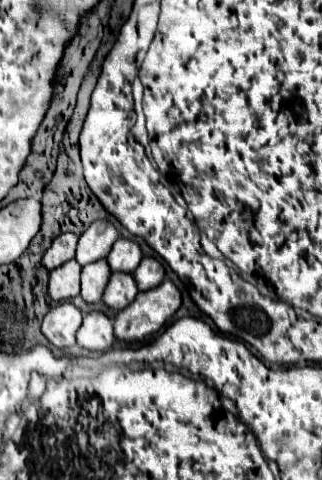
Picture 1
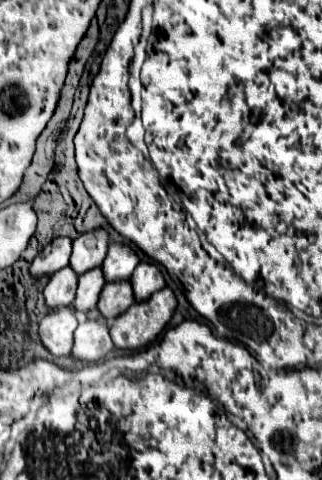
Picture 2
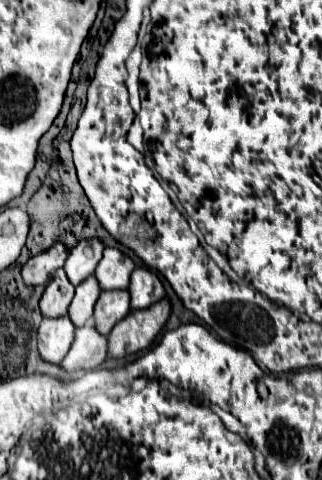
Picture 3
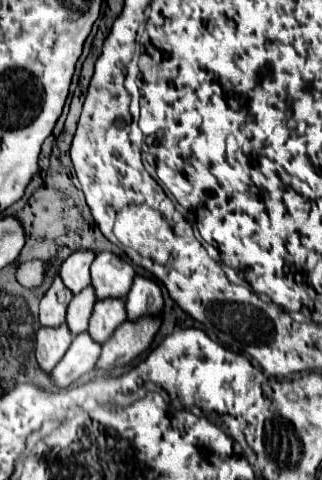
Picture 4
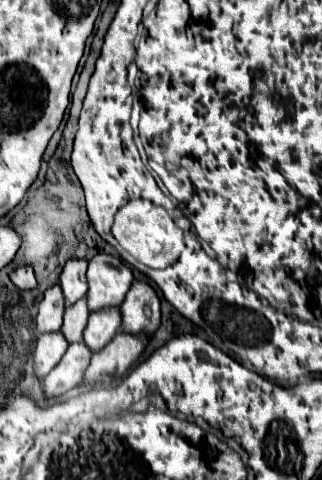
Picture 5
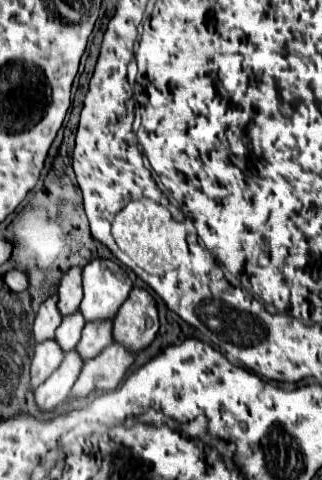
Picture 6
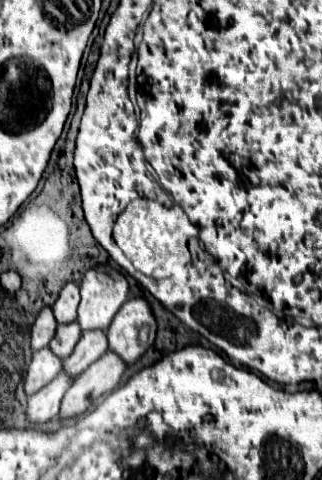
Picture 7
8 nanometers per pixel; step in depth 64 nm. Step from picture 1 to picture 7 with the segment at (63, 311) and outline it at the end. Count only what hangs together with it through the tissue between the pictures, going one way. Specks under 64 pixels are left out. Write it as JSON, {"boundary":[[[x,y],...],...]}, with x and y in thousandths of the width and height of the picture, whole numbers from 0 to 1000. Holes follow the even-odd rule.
{"boundary":[[[155,721],[106,733],[81,775],[81,800],[75,800],[81,821],[93,825],[99,817],[118,817],[118,808],[149,800],[174,783],[174,775],[186,775],[186,767],[193,767],[193,746],[180,746],[155,729]]]}

